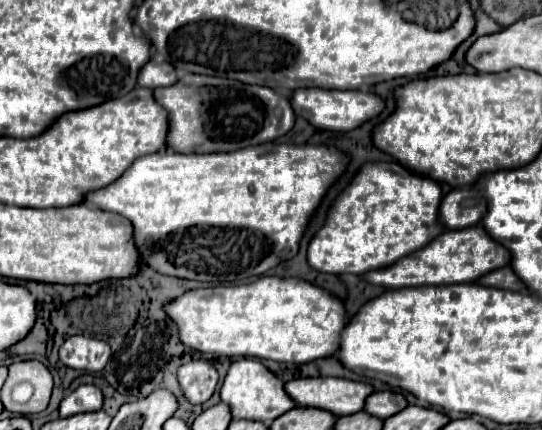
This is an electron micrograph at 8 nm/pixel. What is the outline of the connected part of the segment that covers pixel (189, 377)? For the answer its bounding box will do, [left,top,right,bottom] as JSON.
[178,361,218,405]

